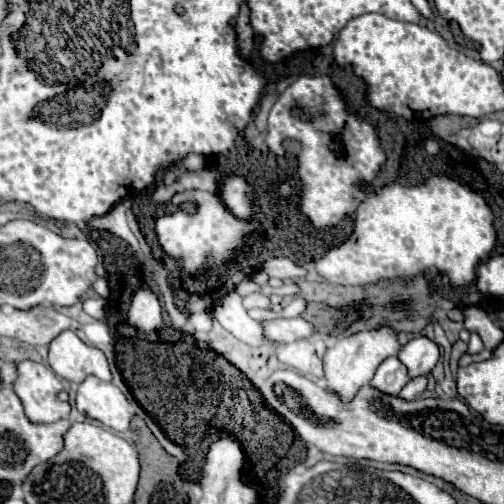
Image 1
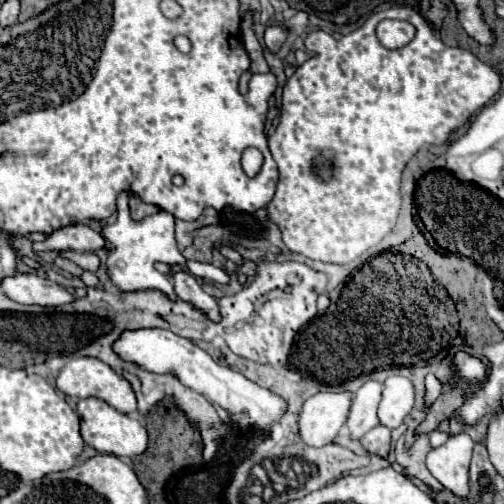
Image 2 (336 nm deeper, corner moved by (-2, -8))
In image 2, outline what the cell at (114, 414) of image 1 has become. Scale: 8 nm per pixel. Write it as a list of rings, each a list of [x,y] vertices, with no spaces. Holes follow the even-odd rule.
[[[84,398],[78,402],[78,416],[82,422],[80,434],[84,438],[86,444],[90,444],[92,448],[96,448],[98,452],[104,454],[114,454],[114,456],[140,456],[146,450],[146,442],[148,442],[148,434],[146,428],[130,418],[128,414],[118,412],[116,408],[112,408],[110,404],[106,404],[100,398]]]

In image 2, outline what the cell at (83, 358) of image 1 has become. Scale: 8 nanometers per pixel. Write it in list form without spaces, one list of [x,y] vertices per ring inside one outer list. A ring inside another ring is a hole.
[[[78,356],[78,358],[72,358],[58,374],[56,378],[56,384],[58,384],[58,390],[68,394],[68,396],[74,396],[74,398],[90,398],[90,396],[96,396],[96,398],[102,398],[106,400],[112,408],[116,408],[118,412],[134,412],[136,410],[136,398],[134,398],[134,392],[130,388],[130,384],[118,376],[108,364],[104,364],[102,360],[98,358],[92,358],[92,356]]]

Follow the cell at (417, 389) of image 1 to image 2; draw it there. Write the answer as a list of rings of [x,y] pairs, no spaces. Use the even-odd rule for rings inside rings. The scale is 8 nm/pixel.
[[[376,426],[372,428],[364,438],[362,444],[368,450],[368,454],[378,454],[378,456],[386,456],[390,452],[390,428],[386,426]]]

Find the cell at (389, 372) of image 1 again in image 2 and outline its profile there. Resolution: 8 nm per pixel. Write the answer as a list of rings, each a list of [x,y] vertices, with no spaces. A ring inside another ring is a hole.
[[[368,380],[354,394],[354,402],[348,416],[348,428],[352,438],[360,438],[374,426],[378,426],[378,404],[382,398],[382,384],[378,380]]]

